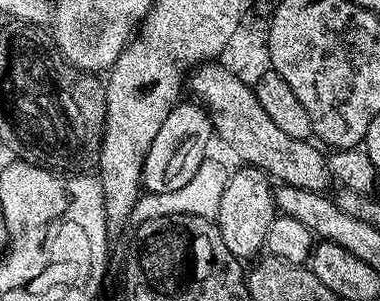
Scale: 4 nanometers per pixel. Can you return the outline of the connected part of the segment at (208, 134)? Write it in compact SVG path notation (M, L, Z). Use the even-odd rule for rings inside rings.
M179 101L177 106L168 112L168 120L156 132L156 140L152 140L152 148L148 148L144 160L144 172L142 173L142 185L152 193L174 192L182 188L196 175L196 170L208 157L206 149L212 139L212 127L210 115L197 101Z

